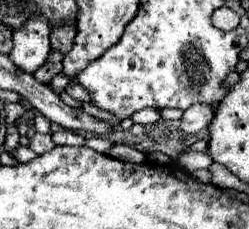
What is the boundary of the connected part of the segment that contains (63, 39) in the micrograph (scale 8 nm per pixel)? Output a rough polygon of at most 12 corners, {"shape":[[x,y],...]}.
{"shape":[[74,26],[52,28],[50,46],[66,56],[72,50]]}

